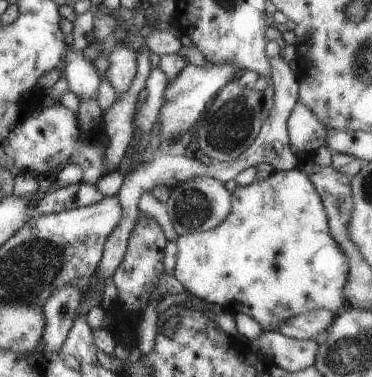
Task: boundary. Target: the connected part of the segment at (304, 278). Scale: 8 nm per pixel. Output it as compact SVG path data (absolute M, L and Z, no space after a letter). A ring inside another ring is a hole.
M299 167L291 170L275 170L267 179L255 180L253 183L245 185L245 187L238 185L235 187L235 191L231 193L231 213L227 215L227 219L219 227L213 227L213 229L205 232L197 231L189 235L180 236L176 243L178 252L177 263L174 267L174 278L175 281L181 283L183 290L195 295L195 297L199 297L199 299L206 303L219 305L228 314L242 313L249 315L261 325L263 332L276 332L279 329L279 325L287 317L292 317L293 315L297 315L297 313L303 313L303 311L310 311L311 309L324 308L337 315L339 309L345 304L343 287L347 283L347 273L349 273L345 253L343 253L339 243L336 243L330 234L330 224L326 208L315 185L313 185L313 181Z

